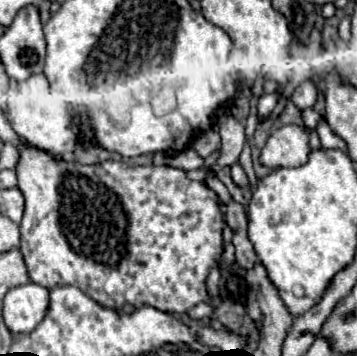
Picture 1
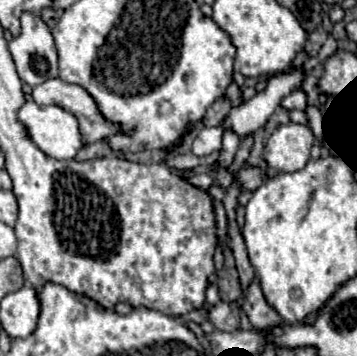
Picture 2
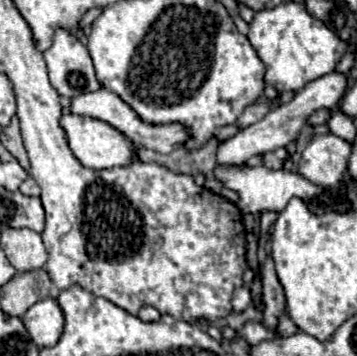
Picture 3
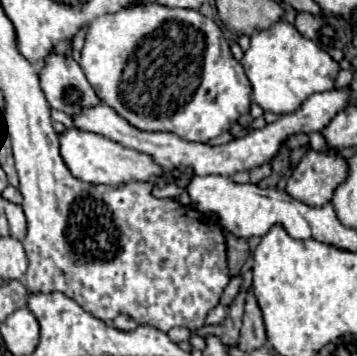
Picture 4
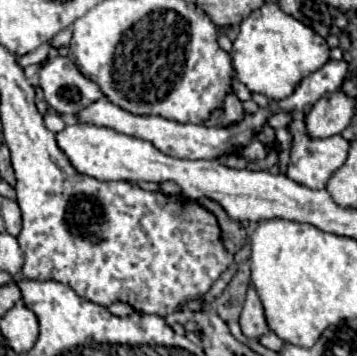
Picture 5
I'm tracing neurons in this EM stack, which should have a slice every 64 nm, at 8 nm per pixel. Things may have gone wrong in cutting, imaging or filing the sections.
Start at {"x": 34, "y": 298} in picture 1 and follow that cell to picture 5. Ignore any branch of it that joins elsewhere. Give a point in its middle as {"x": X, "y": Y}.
{"x": 20, "y": 326}

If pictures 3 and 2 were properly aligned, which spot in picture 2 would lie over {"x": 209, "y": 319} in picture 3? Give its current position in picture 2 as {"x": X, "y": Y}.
{"x": 182, "y": 307}

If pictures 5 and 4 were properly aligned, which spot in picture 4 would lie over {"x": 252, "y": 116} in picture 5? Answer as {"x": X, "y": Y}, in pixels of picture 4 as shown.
{"x": 260, "y": 133}

